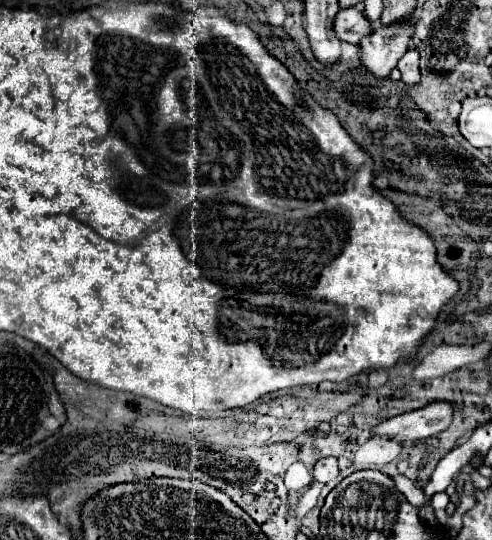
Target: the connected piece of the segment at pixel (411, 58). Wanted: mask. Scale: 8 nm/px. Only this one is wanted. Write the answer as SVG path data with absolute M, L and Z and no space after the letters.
M408 50L400 62L398 62L398 70L402 72L402 80L406 84L416 84L420 80L420 64L418 64L420 56L418 50Z

